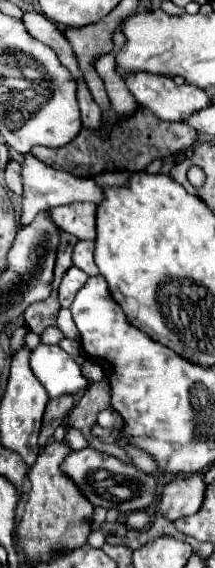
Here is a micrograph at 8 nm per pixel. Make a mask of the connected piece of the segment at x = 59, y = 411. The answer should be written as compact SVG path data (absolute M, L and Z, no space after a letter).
M63 395L59 399L49 399L49 403L45 407L45 415L43 415L41 445L45 445L47 439L51 439L53 431L61 425L61 421L65 419L65 415L71 411L73 405L75 405L75 397L73 395Z

